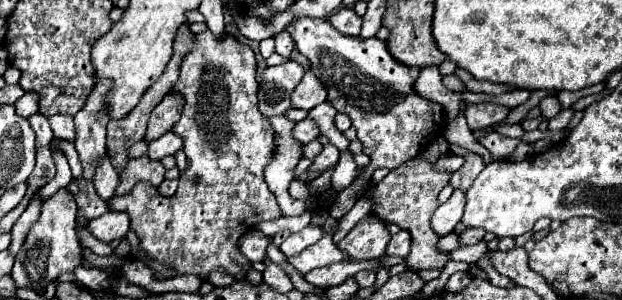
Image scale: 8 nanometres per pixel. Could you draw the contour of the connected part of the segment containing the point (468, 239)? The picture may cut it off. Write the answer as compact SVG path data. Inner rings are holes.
M465 229L465 231L461 231L461 243L463 245L479 243L483 239L483 235L485 235L483 229Z

